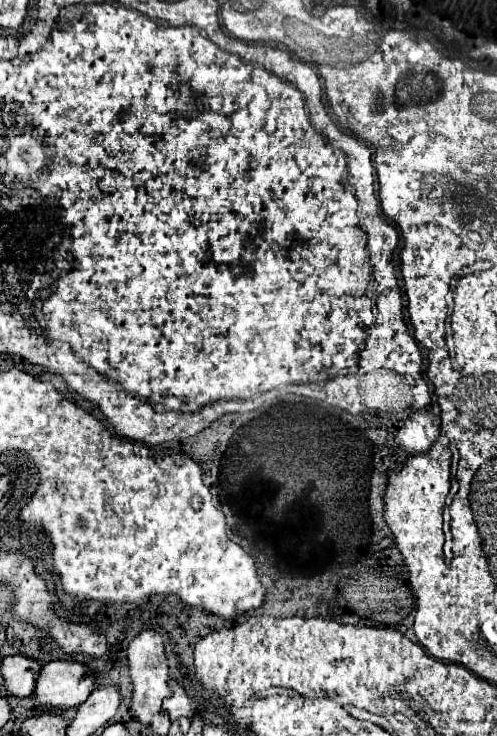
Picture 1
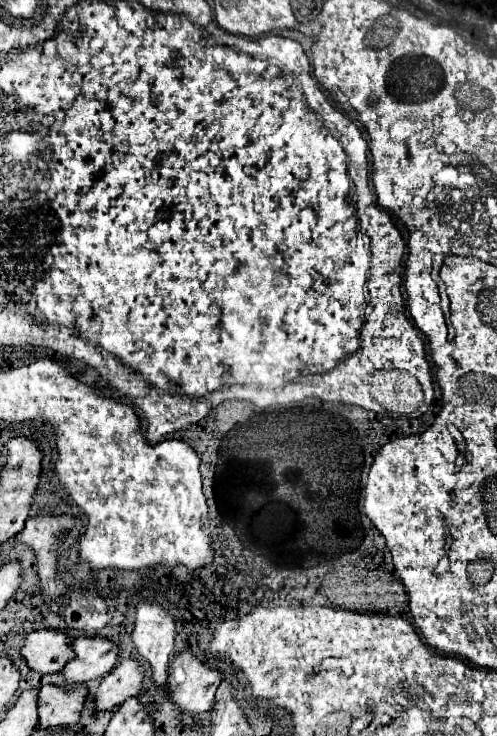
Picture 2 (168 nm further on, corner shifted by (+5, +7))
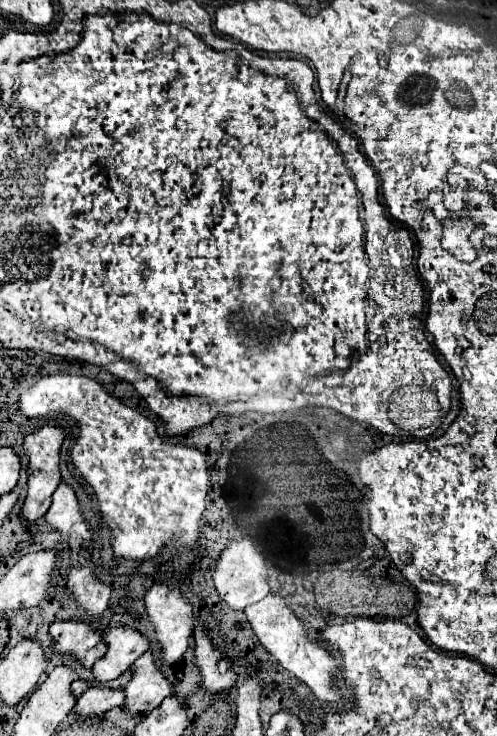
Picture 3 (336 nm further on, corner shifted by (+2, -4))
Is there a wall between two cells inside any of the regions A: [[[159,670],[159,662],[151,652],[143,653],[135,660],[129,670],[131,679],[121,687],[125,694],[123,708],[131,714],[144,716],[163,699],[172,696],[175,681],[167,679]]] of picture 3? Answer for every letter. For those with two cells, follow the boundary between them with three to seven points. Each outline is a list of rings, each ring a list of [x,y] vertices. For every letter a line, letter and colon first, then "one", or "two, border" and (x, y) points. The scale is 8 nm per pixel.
A: one

